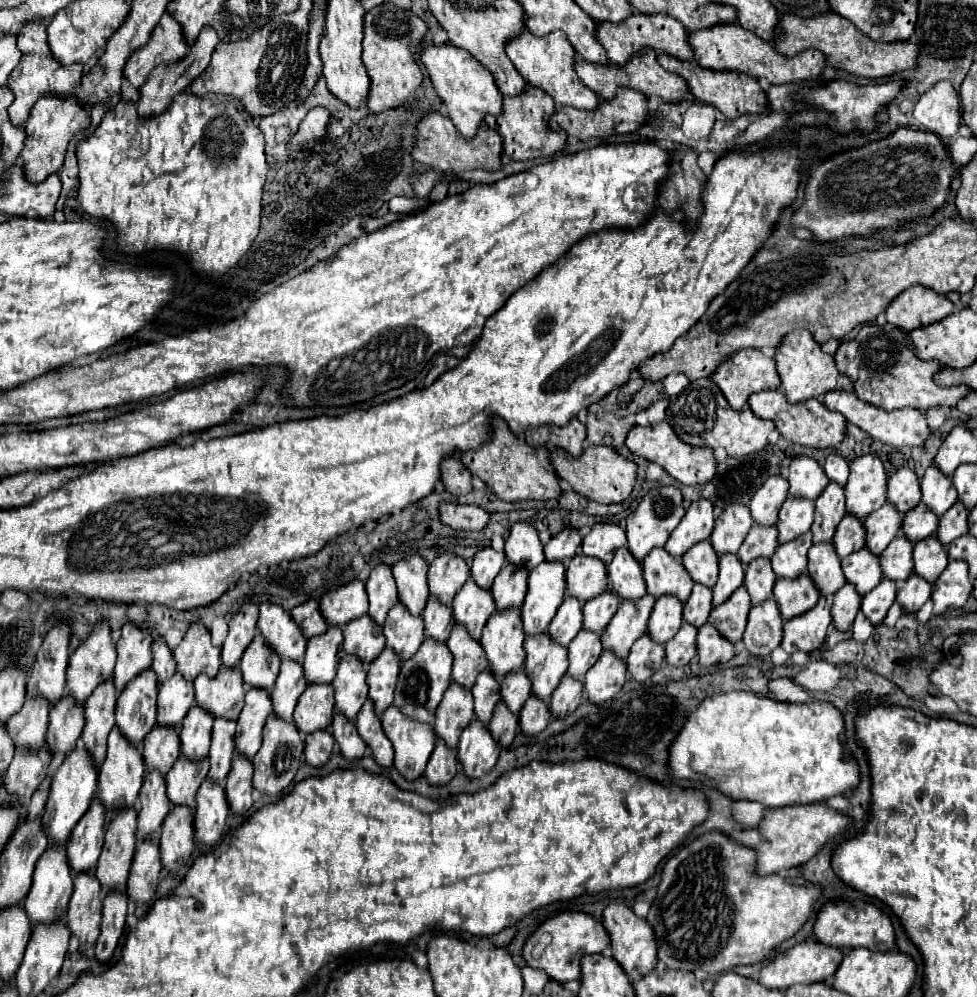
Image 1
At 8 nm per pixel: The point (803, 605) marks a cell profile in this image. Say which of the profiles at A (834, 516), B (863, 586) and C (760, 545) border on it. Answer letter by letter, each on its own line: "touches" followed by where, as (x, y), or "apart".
A: apart
B: apart
C: apart

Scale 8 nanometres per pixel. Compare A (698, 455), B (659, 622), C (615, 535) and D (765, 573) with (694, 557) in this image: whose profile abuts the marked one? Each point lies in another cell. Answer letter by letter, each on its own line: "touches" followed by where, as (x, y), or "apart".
A: apart
B: apart
C: apart
D: apart

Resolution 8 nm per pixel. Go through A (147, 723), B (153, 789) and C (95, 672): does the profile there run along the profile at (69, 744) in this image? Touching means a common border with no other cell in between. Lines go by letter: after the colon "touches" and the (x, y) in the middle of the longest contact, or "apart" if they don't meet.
A: apart
B: apart
C: touches (74, 700)

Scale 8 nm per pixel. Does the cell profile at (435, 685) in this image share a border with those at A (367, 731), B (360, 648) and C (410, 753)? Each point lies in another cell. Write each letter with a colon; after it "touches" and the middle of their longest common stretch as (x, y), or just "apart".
A: apart
B: apart
C: touches (410, 717)

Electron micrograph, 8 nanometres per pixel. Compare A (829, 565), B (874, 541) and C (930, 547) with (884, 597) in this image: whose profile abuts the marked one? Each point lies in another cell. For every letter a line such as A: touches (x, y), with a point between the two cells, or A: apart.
A: apart
B: apart
C: apart

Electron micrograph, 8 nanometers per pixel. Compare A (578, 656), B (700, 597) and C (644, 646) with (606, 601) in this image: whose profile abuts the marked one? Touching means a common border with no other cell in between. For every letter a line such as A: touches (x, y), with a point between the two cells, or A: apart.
A: touches (591, 631)
B: apart
C: apart

